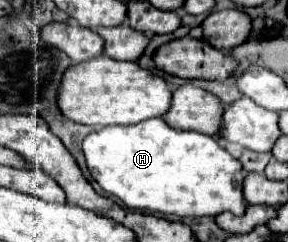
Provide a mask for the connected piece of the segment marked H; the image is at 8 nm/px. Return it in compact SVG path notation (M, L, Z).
M146 119L136 125L112 125L100 131L92 131L82 141L82 153L90 169L92 179L110 195L118 197L130 209L146 209L162 215L180 215L180 217L202 217L218 215L230 211L242 215L246 209L242 195L244 169L238 159L234 159L226 149L218 145L214 137L208 137L198 131L180 131L168 127L162 119Z

